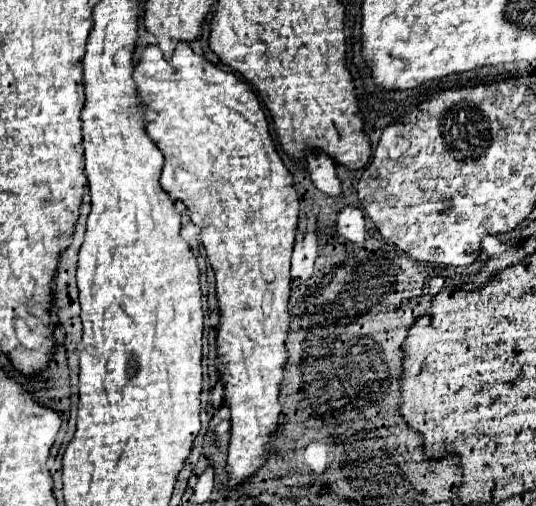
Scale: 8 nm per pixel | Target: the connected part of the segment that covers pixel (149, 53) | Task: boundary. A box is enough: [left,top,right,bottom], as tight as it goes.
[134,43,298,489]

